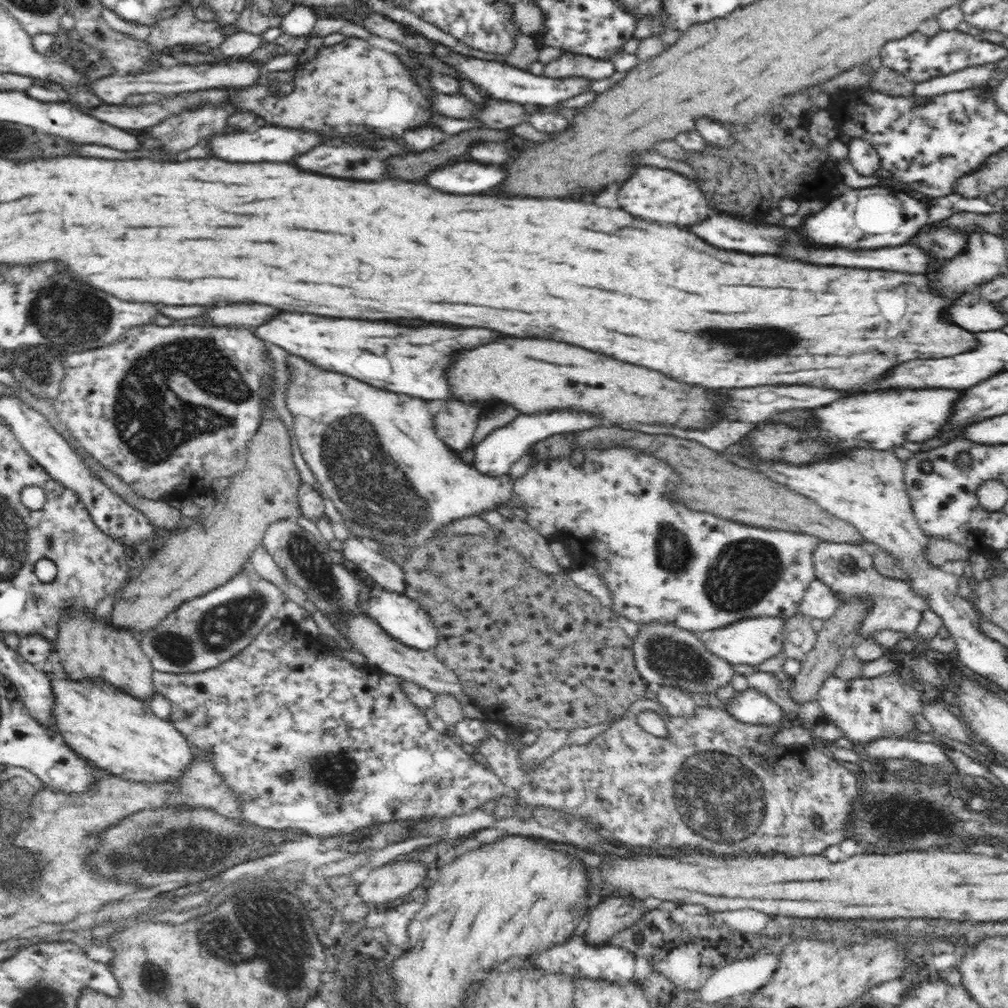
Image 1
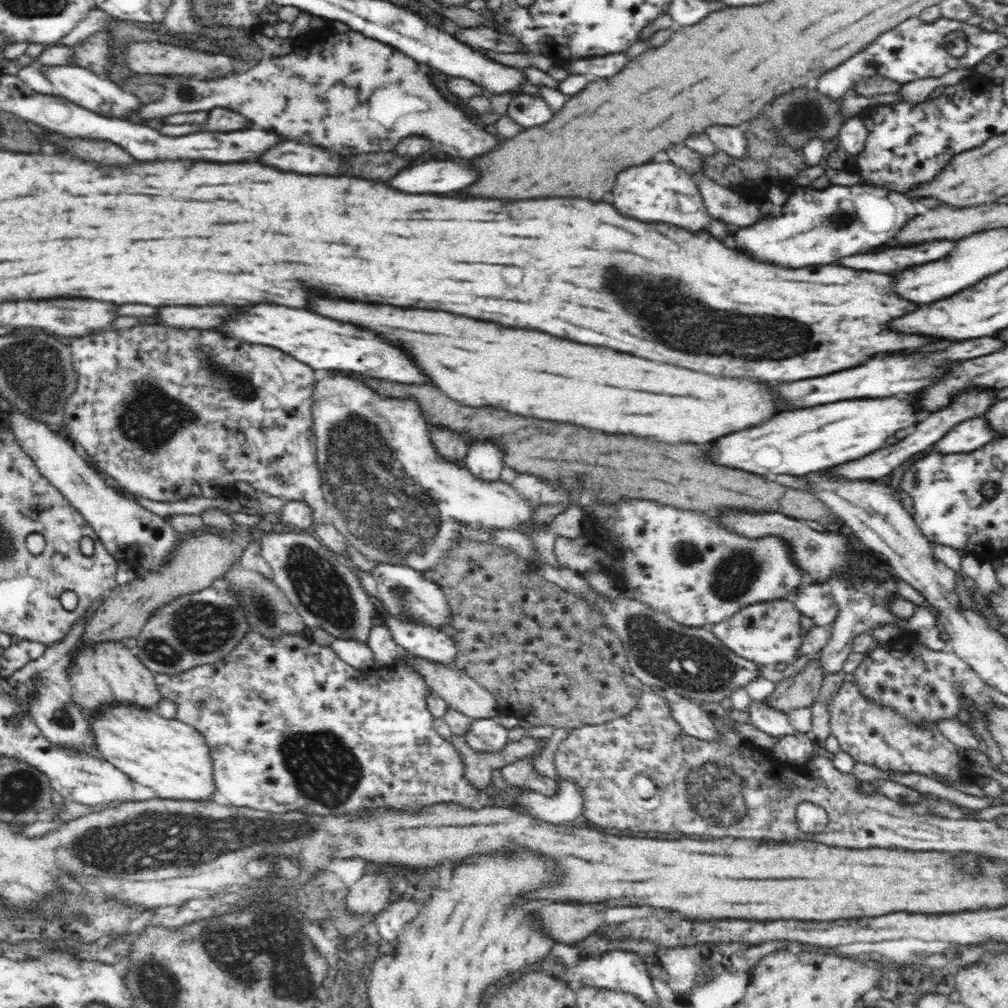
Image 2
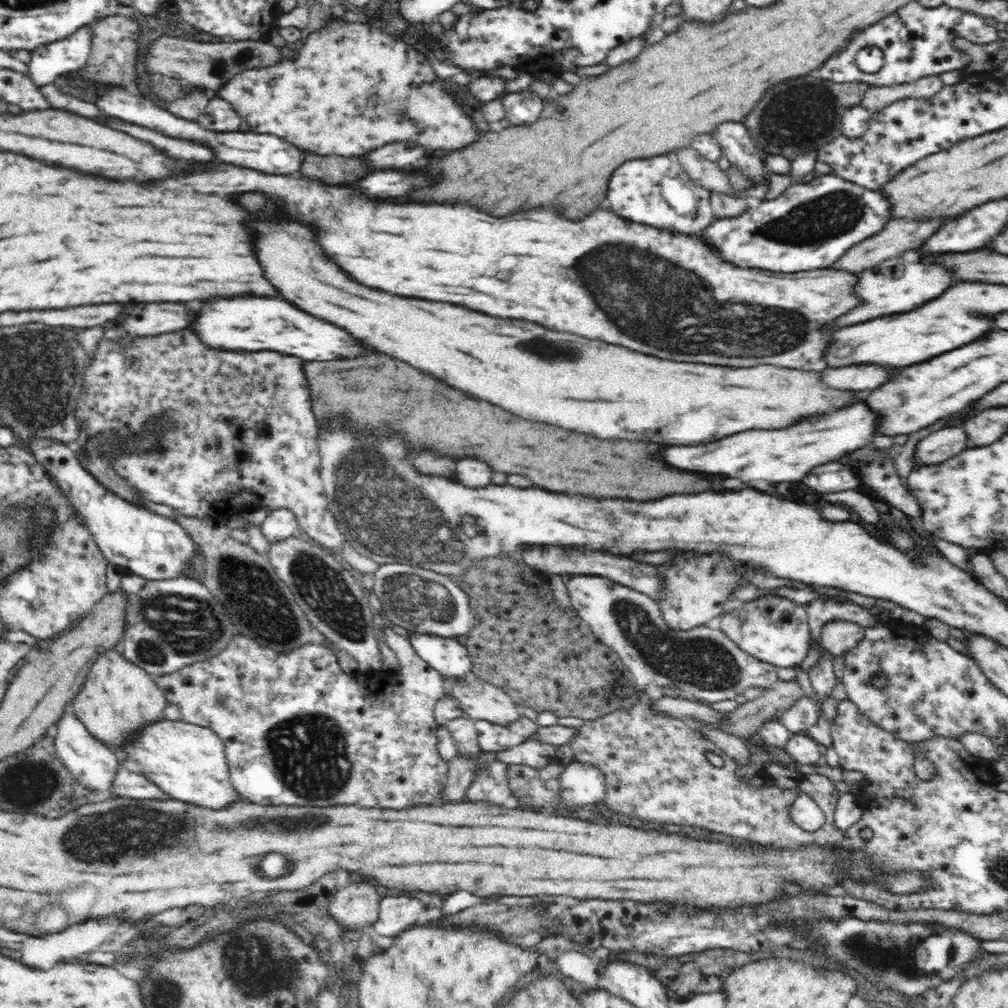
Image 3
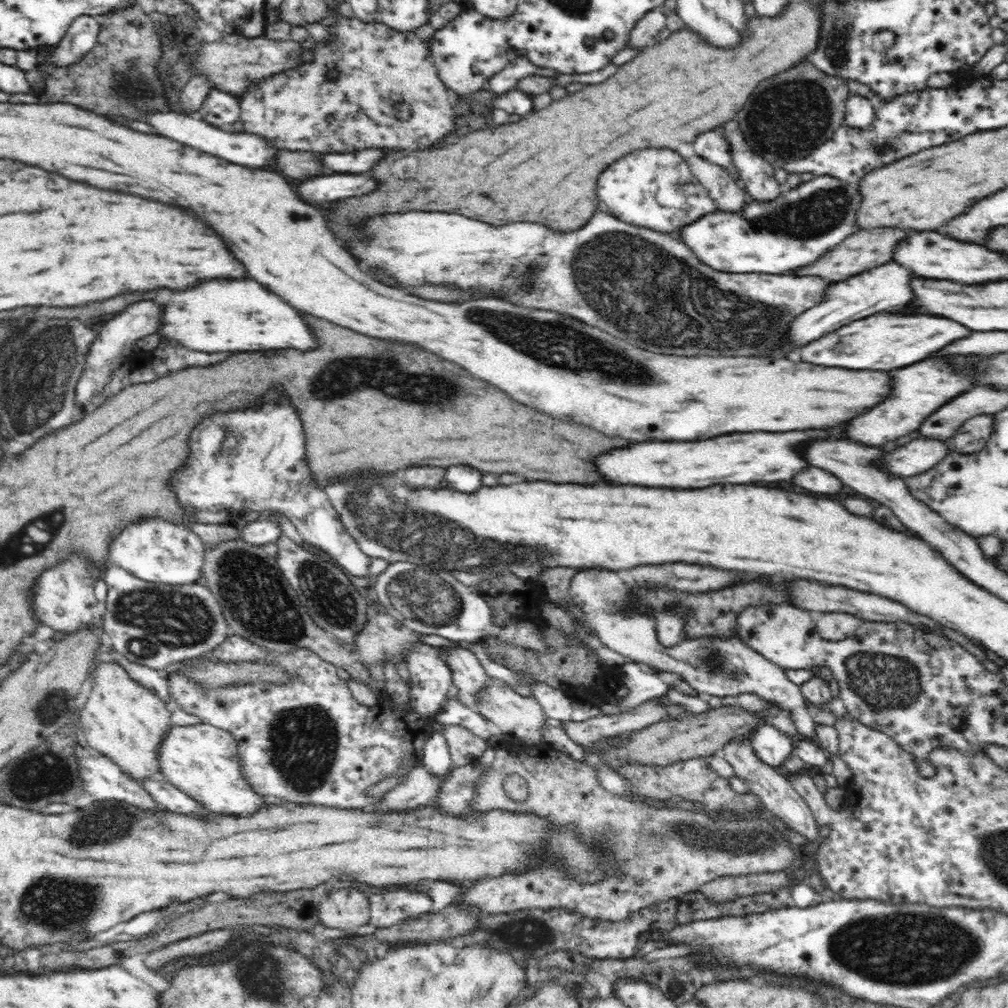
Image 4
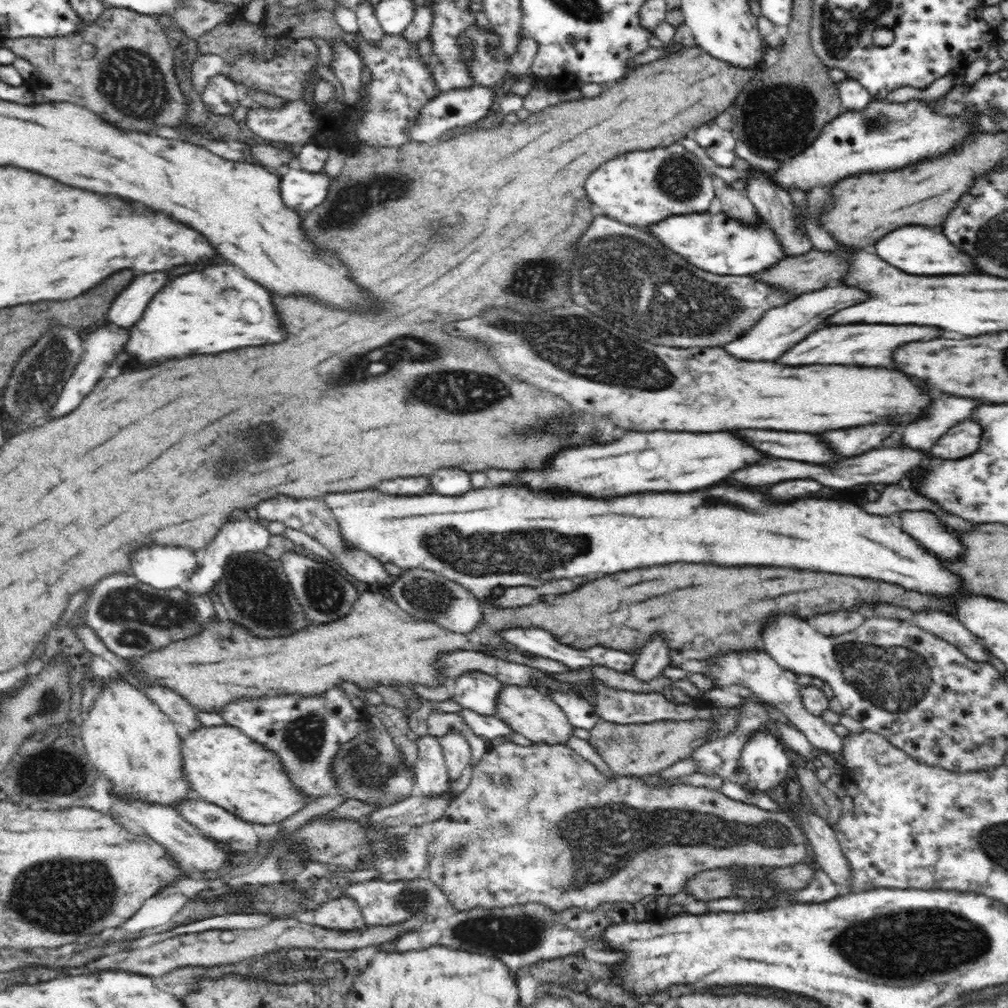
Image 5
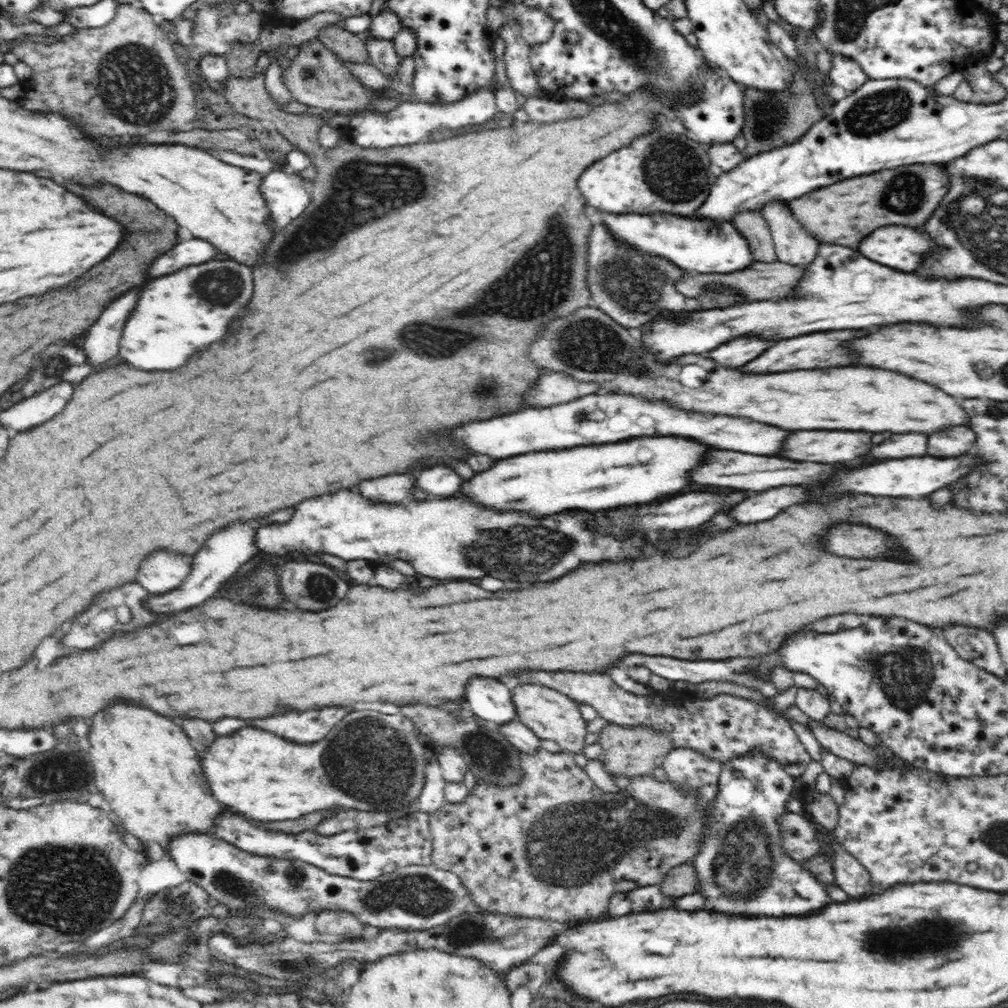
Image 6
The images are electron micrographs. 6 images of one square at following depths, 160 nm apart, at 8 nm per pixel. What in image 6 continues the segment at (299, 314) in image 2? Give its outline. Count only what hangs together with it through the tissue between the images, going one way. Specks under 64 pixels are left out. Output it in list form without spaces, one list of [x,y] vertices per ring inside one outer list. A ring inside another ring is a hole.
[[[210,260],[206,264],[182,268],[170,276],[156,278],[146,284],[136,310],[132,312],[130,320],[124,326],[124,334],[120,340],[120,356],[142,370],[174,370],[188,362],[188,358],[194,352],[200,352],[202,348],[222,340],[230,328],[230,322],[236,316],[244,314],[244,308],[248,306],[252,298],[252,272],[250,268],[236,264],[232,260]],[[202,268],[210,268],[210,274],[198,282],[198,276],[202,276]]]

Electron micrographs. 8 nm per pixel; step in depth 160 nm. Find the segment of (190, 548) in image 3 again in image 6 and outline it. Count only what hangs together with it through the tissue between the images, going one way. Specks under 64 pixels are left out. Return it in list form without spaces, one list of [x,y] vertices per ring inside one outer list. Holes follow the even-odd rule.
[[[154,551],[141,562],[136,581],[149,593],[160,595],[180,586],[190,570],[189,557],[172,551]]]

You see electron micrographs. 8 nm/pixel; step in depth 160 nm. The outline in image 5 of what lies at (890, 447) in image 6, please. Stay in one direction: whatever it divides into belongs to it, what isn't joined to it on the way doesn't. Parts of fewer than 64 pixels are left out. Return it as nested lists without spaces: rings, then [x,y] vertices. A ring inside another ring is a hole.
[[[942,394],[924,412],[922,420],[906,426],[902,444],[914,450],[928,452],[946,430],[950,430],[960,420],[968,420],[974,414],[974,408],[980,404],[986,404],[986,402]]]

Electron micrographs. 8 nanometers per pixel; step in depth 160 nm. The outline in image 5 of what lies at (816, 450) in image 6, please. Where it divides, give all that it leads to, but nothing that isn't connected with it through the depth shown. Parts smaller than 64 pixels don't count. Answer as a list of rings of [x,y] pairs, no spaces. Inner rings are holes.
[[[878,422],[878,424],[866,424],[858,428],[842,428],[834,432],[826,432],[820,438],[834,448],[840,456],[858,456],[868,450],[874,450],[882,444],[884,438],[892,432],[894,424],[890,422]]]

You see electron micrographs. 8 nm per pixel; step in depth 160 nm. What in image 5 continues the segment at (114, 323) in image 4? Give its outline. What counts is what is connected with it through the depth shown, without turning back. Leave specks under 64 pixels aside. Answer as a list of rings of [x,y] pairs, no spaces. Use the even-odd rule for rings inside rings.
[[[114,325],[104,327],[99,327],[94,332],[88,334],[88,337],[83,341],[83,353],[80,359],[80,362],[74,368],[70,380],[66,382],[56,406],[48,412],[50,416],[58,418],[58,416],[64,416],[64,414],[70,414],[74,408],[78,408],[78,404],[94,390],[94,386],[104,378],[104,374],[108,372],[108,368],[112,366],[114,358],[118,354],[124,352],[126,342],[130,338],[130,330],[124,330],[124,328]]]

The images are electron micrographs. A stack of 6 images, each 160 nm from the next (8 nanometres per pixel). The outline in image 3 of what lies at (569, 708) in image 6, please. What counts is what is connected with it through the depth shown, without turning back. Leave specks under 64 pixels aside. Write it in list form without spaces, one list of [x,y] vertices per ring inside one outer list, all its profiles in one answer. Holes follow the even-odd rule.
[[[470,677],[449,681],[446,689],[446,696],[456,699],[458,706],[465,712],[466,716],[474,721],[488,720],[488,722],[508,727],[522,716],[518,713],[518,703],[512,699],[509,693],[500,686],[489,684],[488,681],[481,681]]]

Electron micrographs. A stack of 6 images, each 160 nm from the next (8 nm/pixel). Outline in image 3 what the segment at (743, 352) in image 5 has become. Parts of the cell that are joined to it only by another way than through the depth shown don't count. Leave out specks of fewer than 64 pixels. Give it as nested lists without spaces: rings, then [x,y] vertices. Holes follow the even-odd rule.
[[[898,258],[886,260],[882,264],[878,264],[876,268],[864,270],[860,274],[860,282],[854,288],[856,294],[864,300],[862,306],[858,306],[856,310],[848,312],[846,316],[838,318],[838,328],[842,326],[852,326],[852,324],[860,324],[878,316],[886,316],[886,314],[894,314],[894,312],[910,312],[910,308],[922,306],[934,298],[938,298],[946,288],[950,288],[952,284],[952,276],[946,268],[938,266],[938,264],[922,264],[922,262],[902,262]],[[898,264],[902,266],[902,274],[898,274]]]

